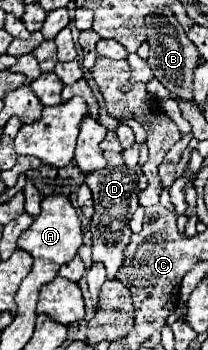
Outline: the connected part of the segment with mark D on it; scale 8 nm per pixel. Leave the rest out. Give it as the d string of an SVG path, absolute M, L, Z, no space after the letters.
M105 166L101 170L85 174L85 182L91 188L95 202L95 214L89 226L93 234L93 262L103 262L107 268L107 278L115 280L123 266L125 250L133 234L129 228L129 220L137 210L137 196L139 196L137 174L127 166Z

